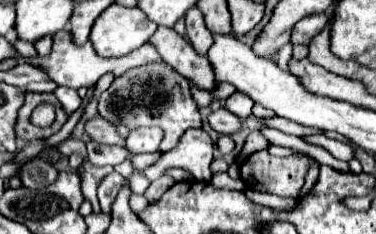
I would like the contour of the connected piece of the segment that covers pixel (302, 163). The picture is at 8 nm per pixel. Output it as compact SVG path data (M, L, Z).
M261 150L241 164L241 178L253 190L297 198L311 164L313 158L301 152L287 158L275 158L267 150Z

